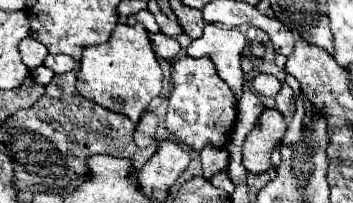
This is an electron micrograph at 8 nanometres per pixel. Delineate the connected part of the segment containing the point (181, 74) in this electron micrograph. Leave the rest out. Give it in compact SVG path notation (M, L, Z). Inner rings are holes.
M190 55L178 59L172 65L172 79L174 91L168 99L166 111L166 129L180 139L186 147L200 153L204 145L226 145L230 141L230 133L236 121L236 97L228 85L218 77L216 67L212 65L210 57L194 59Z

